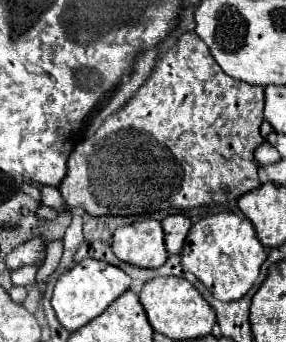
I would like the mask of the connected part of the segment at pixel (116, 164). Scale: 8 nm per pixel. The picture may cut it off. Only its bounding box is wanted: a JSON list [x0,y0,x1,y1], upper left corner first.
[59,32,265,216]

